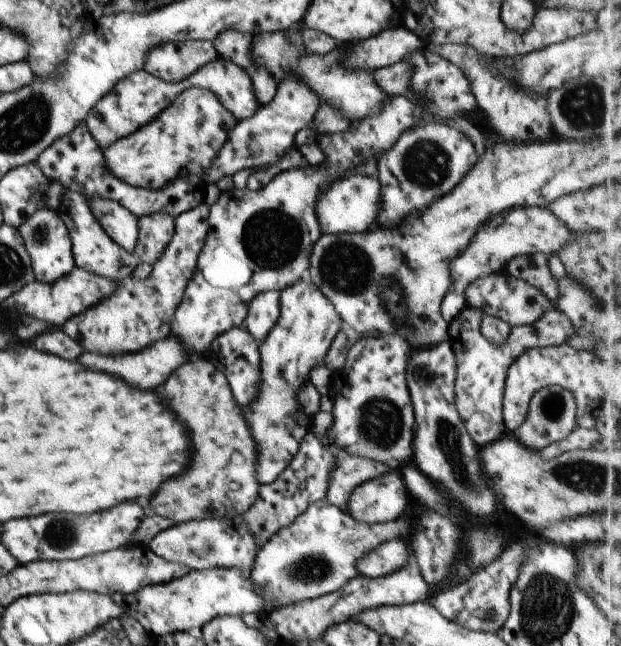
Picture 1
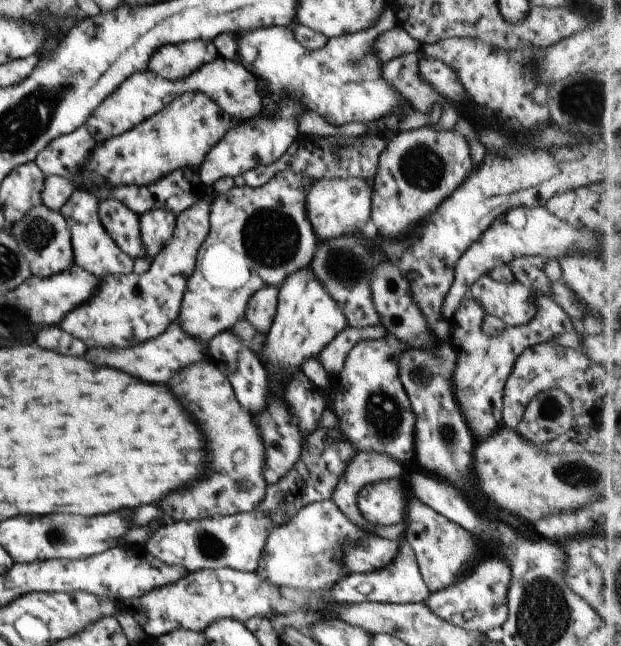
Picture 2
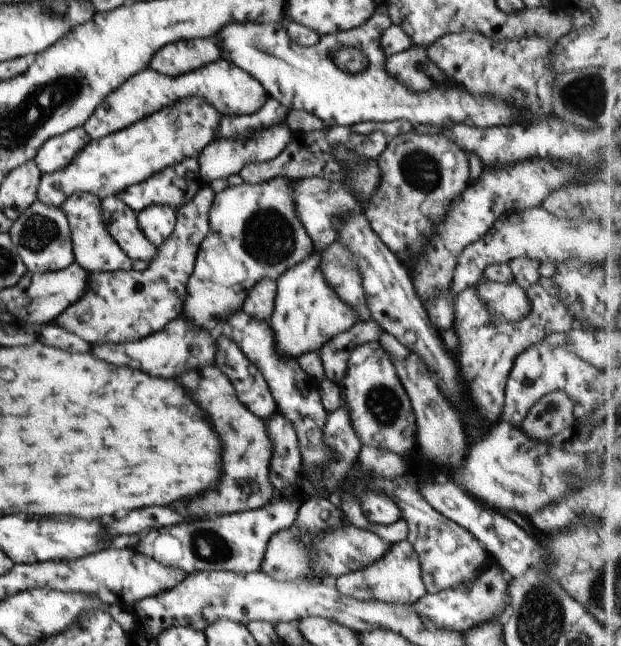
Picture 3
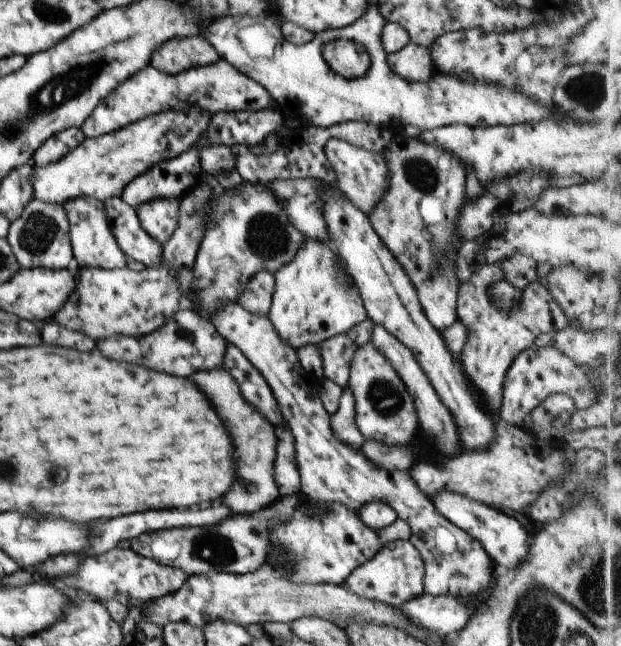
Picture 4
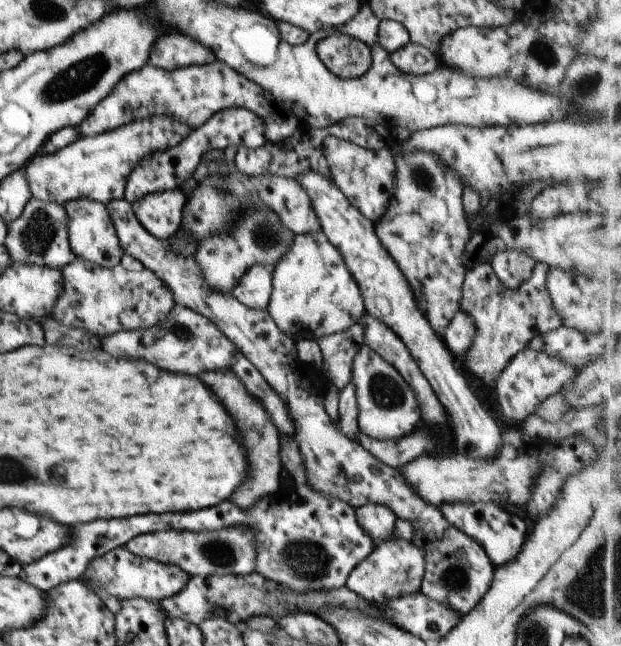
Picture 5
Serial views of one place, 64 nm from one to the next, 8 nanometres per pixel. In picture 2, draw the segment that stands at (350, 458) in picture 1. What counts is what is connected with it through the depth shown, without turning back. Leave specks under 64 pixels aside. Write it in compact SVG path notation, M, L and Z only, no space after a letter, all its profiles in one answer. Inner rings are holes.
M358 452L356 456L348 462L344 474L340 476L338 484L336 484L336 490L332 494L331 500L338 506L338 509L344 514L345 518L348 518L350 522L354 522L360 530L368 530L372 535L377 535L378 537L401 541L405 538L405 522L398 522L394 525L384 525L379 526L376 524L371 524L368 520L364 520L364 516L360 514L360 508L358 508L358 492L364 488L365 485L374 483L382 480L392 480L392 479L403 479L407 467L403 466L398 460L394 460L392 456L388 454L380 454L380 452Z

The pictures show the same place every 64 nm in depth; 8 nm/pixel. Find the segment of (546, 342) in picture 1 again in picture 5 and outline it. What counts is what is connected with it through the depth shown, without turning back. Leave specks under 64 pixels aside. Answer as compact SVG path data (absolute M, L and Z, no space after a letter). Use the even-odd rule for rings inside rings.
M535 262L530 280L523 282L516 290L507 289L489 263L479 263L465 272L460 310L471 316L475 333L466 351L464 364L493 391L506 365L518 352L528 347L532 338L563 326L562 317L554 308L546 286L549 270L547 264Z

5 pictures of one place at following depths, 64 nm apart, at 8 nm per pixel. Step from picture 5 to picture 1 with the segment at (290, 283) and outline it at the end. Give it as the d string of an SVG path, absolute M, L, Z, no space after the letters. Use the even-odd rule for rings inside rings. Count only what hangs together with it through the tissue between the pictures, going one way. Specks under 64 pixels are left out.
M309 277L281 292L280 318L259 344L260 380L256 398L242 410L250 436L257 448L257 479L273 483L299 451L301 440L311 431L314 415L305 415L298 392L309 382L310 373L324 365L331 342L343 320L334 305L315 287Z

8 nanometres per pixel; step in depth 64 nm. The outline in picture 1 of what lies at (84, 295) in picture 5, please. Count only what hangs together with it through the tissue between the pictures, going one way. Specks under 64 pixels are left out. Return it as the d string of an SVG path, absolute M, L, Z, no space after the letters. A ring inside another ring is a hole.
M206 203L199 204L196 208L177 216L173 239L168 243L162 256L153 264L151 275L145 281L134 279L133 276L116 280L117 289L113 295L81 312L80 315L73 316L60 329L68 336L72 336L72 340L76 340L84 350L98 352L104 356L124 354L124 352L135 353L170 336L171 320L174 318L174 313L183 299L189 280L196 270L197 258L209 233L208 217L209 206Z

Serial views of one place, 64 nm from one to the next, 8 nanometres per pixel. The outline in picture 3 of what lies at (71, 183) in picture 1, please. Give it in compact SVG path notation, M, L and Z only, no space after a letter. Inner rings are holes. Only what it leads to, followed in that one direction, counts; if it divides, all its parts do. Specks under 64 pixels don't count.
M83 127L74 128L49 138L38 150L35 164L40 173L58 172L66 168L72 159L92 140ZM198 157L197 158L184 158L182 162L168 166L156 174L152 174L148 180L142 180L136 185L124 188L117 196L124 202L133 212L141 212L144 208L153 205L172 206L174 209L188 204L196 192L204 185L201 180Z

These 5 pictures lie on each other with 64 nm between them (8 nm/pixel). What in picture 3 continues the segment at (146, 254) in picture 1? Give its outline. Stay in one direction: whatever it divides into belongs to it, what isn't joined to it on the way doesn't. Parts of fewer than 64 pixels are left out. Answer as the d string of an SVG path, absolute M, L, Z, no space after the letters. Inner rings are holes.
M153 205L137 213L137 223L144 236L160 247L170 239L177 222L177 210L172 206Z

